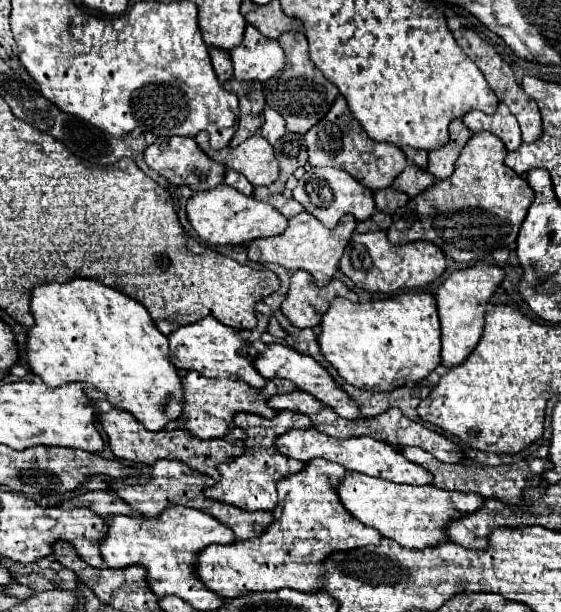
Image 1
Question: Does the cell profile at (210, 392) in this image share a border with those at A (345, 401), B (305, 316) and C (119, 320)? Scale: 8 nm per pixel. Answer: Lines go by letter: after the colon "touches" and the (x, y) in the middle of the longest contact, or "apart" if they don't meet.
A: touches (285, 379)
B: apart
C: touches (183, 398)

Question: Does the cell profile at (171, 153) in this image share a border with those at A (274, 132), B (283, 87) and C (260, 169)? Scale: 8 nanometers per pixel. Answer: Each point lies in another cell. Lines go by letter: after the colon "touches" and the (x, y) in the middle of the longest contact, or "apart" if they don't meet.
A: apart
B: apart
C: touches (208, 155)

